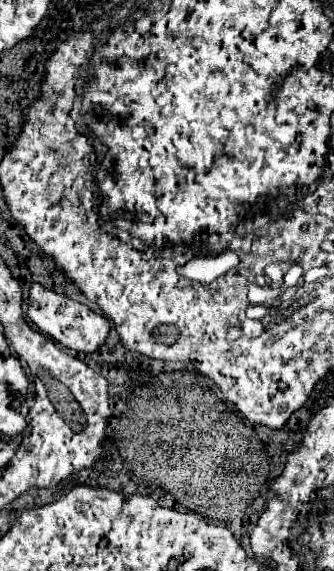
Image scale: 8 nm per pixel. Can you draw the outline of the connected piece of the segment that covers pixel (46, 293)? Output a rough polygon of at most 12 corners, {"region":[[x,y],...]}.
{"region":[[31,283],[27,315],[65,347],[97,351],[109,321]]}

